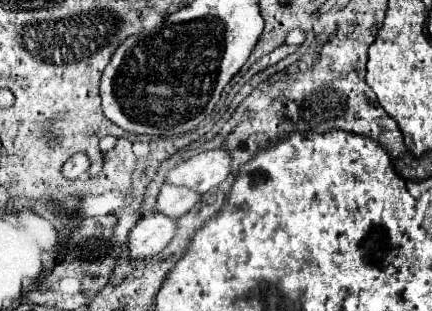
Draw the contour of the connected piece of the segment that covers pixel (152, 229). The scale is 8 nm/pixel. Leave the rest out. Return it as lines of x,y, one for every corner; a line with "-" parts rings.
157,212
143,216
127,238
129,258
145,260
159,254
175,236
175,232
177,232
177,220

